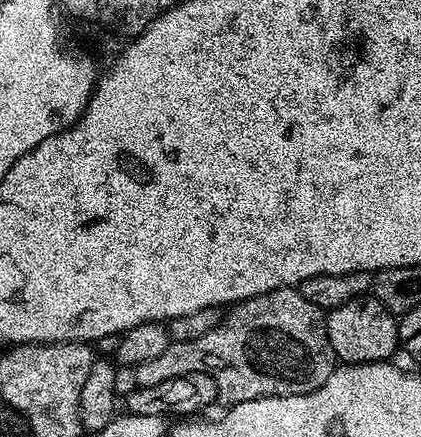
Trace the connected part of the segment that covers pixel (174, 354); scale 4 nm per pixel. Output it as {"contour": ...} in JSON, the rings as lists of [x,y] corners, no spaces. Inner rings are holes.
{"contour":[[[294,287],[278,288],[272,292],[266,292],[260,296],[254,296],[248,300],[240,300],[238,304],[230,309],[231,312],[222,317],[219,325],[213,330],[209,330],[209,334],[201,334],[201,338],[193,338],[192,340],[176,340],[168,343],[165,354],[161,354],[158,358],[149,358],[149,362],[134,365],[135,377],[140,388],[145,386],[157,386],[161,382],[169,382],[173,378],[177,378],[181,374],[189,374],[190,372],[210,372],[214,375],[216,381],[221,385],[221,392],[228,396],[228,401],[238,402],[240,400],[256,400],[262,396],[292,396],[293,394],[305,394],[312,392],[321,387],[329,378],[329,374],[333,374],[337,367],[335,351],[331,349],[331,343],[327,337],[327,321],[324,313],[317,306],[313,306],[313,302],[309,302]]]}

